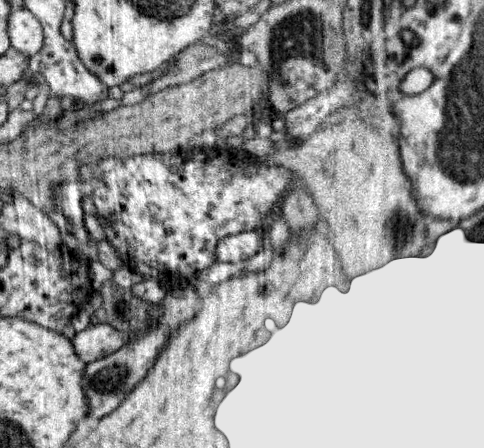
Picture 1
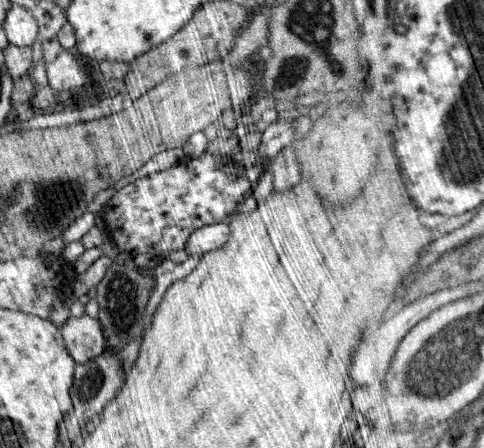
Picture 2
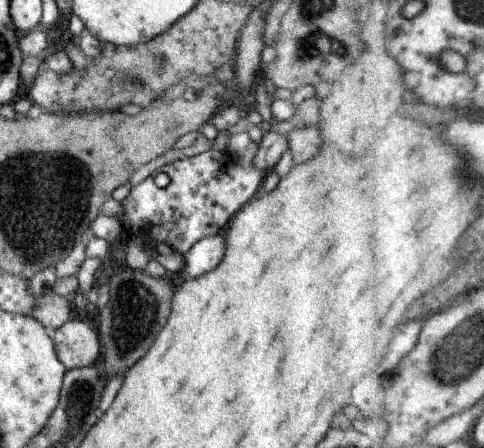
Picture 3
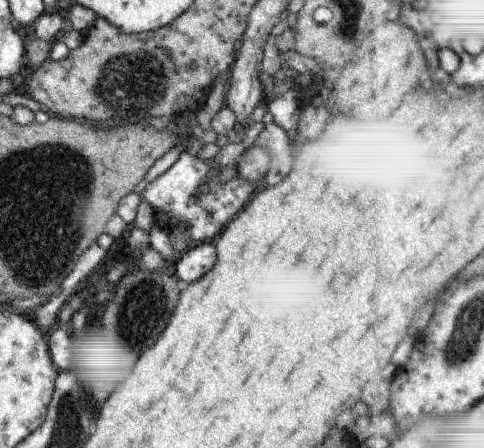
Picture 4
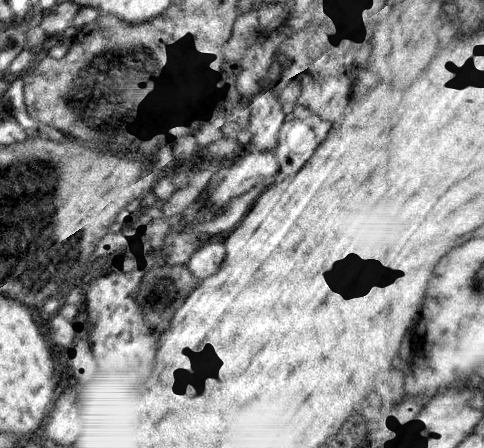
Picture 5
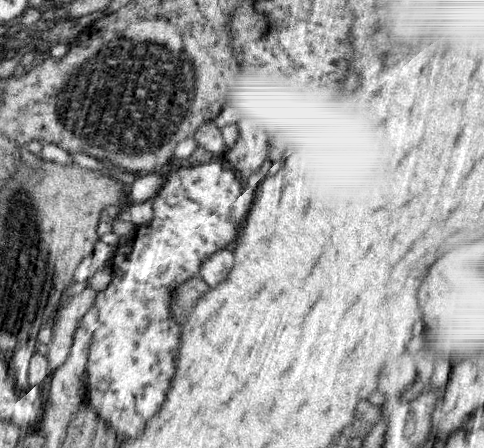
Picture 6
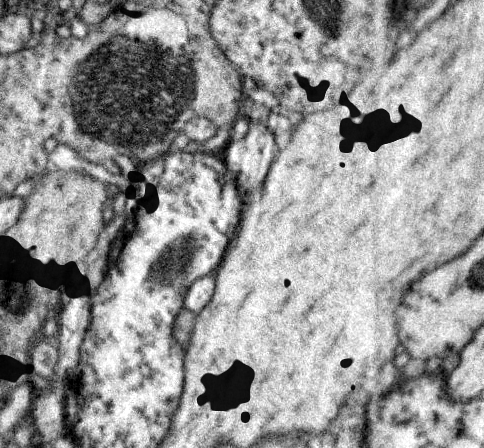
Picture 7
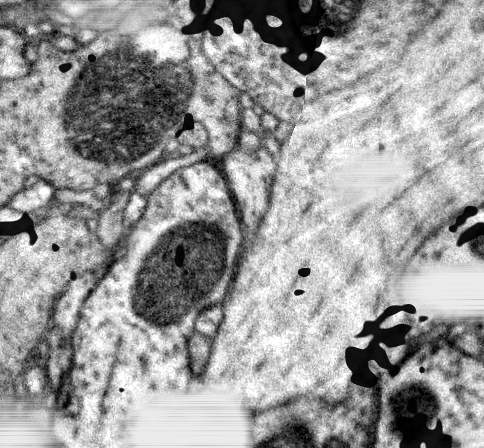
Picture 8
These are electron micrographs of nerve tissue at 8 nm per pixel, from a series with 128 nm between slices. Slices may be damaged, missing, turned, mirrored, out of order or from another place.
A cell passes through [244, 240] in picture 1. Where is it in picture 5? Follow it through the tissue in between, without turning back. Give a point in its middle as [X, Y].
[210, 255]

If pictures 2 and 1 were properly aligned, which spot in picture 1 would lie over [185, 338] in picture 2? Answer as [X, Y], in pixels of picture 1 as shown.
[196, 343]

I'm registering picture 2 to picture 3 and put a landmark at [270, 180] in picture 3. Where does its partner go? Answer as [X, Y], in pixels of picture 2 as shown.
[260, 183]

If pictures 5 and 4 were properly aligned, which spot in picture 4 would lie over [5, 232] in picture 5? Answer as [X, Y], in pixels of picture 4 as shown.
[20, 227]

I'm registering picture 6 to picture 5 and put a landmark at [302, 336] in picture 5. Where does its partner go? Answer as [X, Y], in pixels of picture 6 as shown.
[302, 347]

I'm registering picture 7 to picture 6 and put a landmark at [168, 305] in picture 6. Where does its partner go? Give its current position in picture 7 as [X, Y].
[152, 326]

